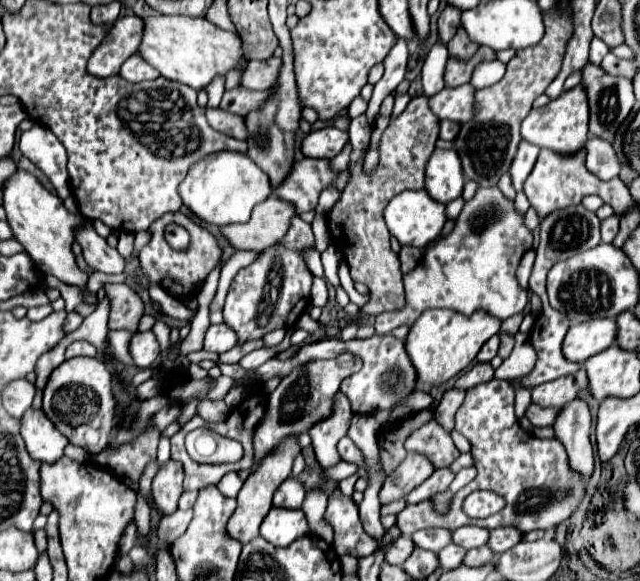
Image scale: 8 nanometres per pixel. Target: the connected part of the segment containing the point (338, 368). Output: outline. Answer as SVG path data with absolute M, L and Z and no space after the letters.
M342 353L336 359L310 361L308 365L294 369L286 379L282 379L282 383L268 395L266 417L254 433L254 439L252 439L254 465L252 465L252 469L256 469L256 465L262 463L262 459L266 457L268 451L272 451L274 447L280 445L280 439L306 433L310 427L314 427L316 423L330 417L332 407L334 407L334 397L340 391L340 381L344 377L348 377L350 373L356 373L360 367L362 367L362 361L358 361L358 357L354 357L352 353Z

